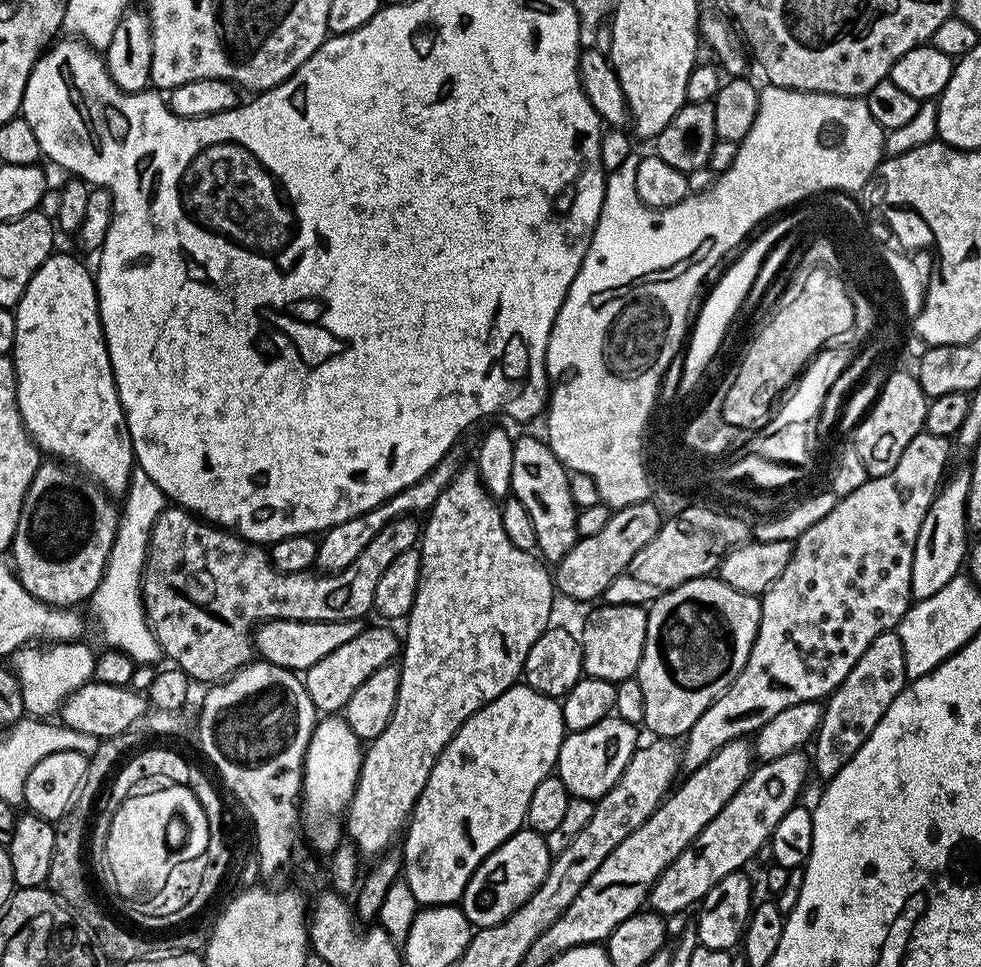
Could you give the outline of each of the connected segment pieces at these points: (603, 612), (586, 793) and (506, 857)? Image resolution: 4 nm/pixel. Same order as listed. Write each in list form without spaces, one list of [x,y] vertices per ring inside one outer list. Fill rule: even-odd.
[[[601,603],[588,616],[584,629],[579,629],[580,649],[584,663],[584,676],[593,676],[619,684],[621,680],[635,677],[642,662],[642,650],[646,642],[648,608],[639,604]]]
[[[615,714],[602,718],[602,722],[594,722],[590,730],[568,732],[560,747],[555,767],[568,795],[577,800],[593,802],[603,798],[614,786],[614,782],[618,782],[622,770],[626,770],[630,758],[636,753],[636,732],[637,725]]]
[[[516,832],[474,870],[462,897],[462,909],[470,924],[476,928],[489,928],[522,907],[526,898],[538,890],[542,878],[546,878],[549,863],[550,847],[541,833]]]

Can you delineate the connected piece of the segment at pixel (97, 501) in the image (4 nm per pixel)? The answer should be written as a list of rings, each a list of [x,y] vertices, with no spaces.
[[[63,462],[41,463],[34,482],[30,482],[30,490],[26,490],[18,534],[14,534],[10,549],[11,563],[23,588],[34,598],[57,608],[91,601],[98,582],[102,582],[120,521],[117,505],[112,504],[113,497],[95,480],[81,478]]]

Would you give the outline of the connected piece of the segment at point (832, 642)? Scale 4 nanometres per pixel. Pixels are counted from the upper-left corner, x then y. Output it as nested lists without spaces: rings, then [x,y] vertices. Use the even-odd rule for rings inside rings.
[[[921,430],[914,438],[910,438],[910,446],[906,446],[906,450],[902,450],[902,458],[898,458],[898,466],[894,466],[894,470],[890,470],[890,474],[871,477],[865,484],[858,486],[858,490],[854,490],[854,494],[839,497],[835,506],[830,510],[830,514],[818,518],[818,522],[814,522],[814,526],[810,526],[810,530],[806,530],[801,536],[796,537],[792,545],[792,557],[786,570],[782,570],[782,574],[778,574],[776,581],[759,597],[760,625],[758,626],[758,634],[754,638],[754,646],[750,650],[750,658],[746,658],[746,666],[742,666],[738,678],[734,678],[730,687],[704,711],[702,718],[698,718],[698,722],[694,722],[688,735],[683,737],[682,768],[685,773],[698,770],[698,766],[705,764],[715,752],[722,750],[722,746],[726,746],[731,740],[748,738],[759,732],[762,726],[766,726],[766,722],[770,722],[770,718],[774,718],[774,714],[782,714],[782,710],[786,710],[786,706],[798,706],[807,700],[820,702],[831,696],[833,690],[846,678],[846,674],[850,674],[850,670],[854,670],[858,658],[862,658],[862,650],[866,650],[866,646],[870,646],[870,642],[874,642],[874,638],[878,638],[878,634],[891,632],[897,627],[914,600],[912,567],[914,566],[914,546],[918,542],[918,530],[922,530],[922,522],[926,518],[928,507],[932,505],[932,499],[942,487],[942,481],[945,479],[944,467],[947,466],[948,459],[952,456],[952,448],[954,449],[954,444],[949,437]]]

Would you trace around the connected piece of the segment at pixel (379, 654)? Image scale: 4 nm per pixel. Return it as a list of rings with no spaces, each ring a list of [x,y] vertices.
[[[365,627],[358,634],[358,638],[350,638],[338,650],[326,654],[322,662],[314,662],[307,672],[303,673],[302,679],[306,686],[306,694],[310,694],[310,702],[314,702],[317,713],[336,714],[348,705],[350,694],[374,674],[374,670],[382,670],[382,666],[393,663],[397,659],[402,648],[402,640],[399,635],[395,636],[388,628]]]

